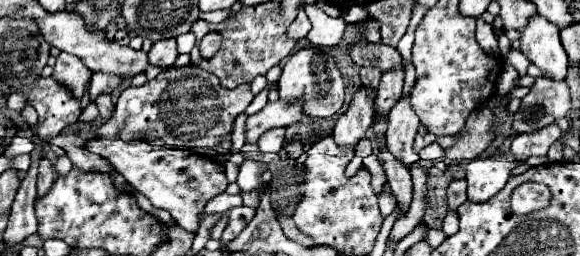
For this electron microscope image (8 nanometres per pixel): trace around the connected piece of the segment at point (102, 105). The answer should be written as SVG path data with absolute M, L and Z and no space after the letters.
M99 95L99 97L95 99L95 103L97 103L97 107L99 107L99 115L101 115L103 121L107 121L107 119L113 117L113 109L115 109L115 105L113 105L111 95Z

